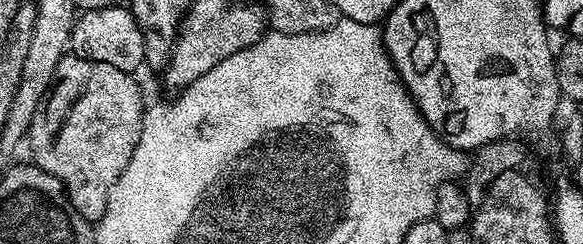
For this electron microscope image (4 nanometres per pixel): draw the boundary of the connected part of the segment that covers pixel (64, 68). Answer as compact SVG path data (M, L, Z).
M67 54L56 66L50 89L38 104L32 118L28 148L30 144L30 152L34 155L31 156L33 163L60 181L74 209L91 222L102 219L108 206L108 194L120 174L124 174L128 162L132 162L136 142L140 142L144 103L142 104L142 88L134 78L131 73L116 70L116 66L108 66L108 62L92 62Z

